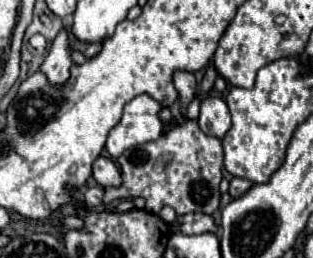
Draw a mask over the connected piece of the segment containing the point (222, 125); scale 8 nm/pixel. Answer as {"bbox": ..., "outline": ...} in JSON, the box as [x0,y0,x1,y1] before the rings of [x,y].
{"bbox":[199,96,231,138],"outline":[[[207,96],[201,100],[201,112],[199,112],[199,128],[209,134],[223,138],[225,132],[231,128],[231,114],[227,104],[221,98]]]}

